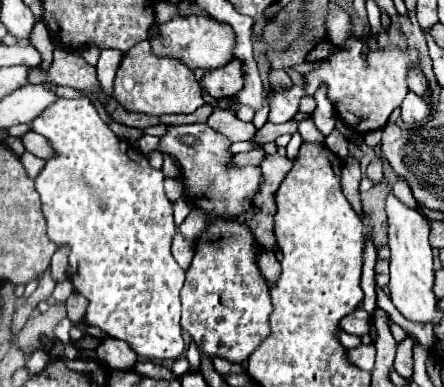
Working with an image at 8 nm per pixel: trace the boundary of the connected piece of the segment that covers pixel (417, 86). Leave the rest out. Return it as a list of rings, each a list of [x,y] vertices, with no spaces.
[[[413,65],[411,67],[411,71],[407,73],[407,83],[409,83],[409,89],[413,91],[413,93],[417,93],[417,95],[425,95],[427,93],[427,81],[425,81],[425,77],[423,77],[423,73],[419,71],[419,67],[417,65]]]

